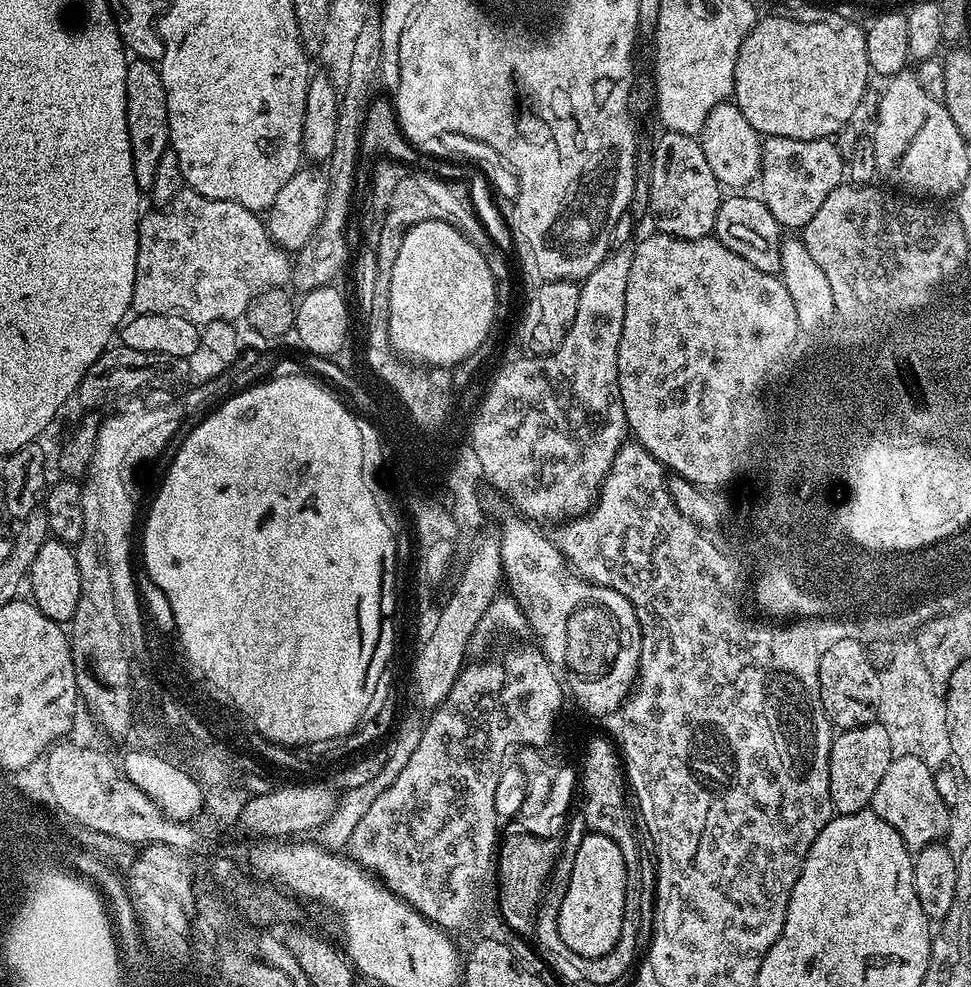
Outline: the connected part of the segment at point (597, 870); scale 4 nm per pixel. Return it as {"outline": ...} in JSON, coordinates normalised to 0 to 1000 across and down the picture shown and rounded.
{"outline":[[[606,843],[591,865],[587,894],[579,920],[575,922],[575,946],[587,963],[599,971],[628,967],[641,944],[641,926],[645,916],[645,873],[641,861],[628,849]]]}

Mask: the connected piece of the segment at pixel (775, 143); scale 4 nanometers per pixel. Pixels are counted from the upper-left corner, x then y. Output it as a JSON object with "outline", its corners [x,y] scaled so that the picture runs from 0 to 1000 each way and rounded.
{"outline":[[[788,138],[783,152],[782,198],[797,217],[804,232],[827,233],[838,221],[842,209],[851,205],[855,193],[871,182],[871,162],[856,141],[823,142],[804,138]]]}

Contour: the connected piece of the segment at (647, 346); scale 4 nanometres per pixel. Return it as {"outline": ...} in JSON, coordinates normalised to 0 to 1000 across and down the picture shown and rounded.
{"outline":[[[675,238],[665,240],[659,248],[651,251],[649,282],[645,282],[645,318],[641,322],[641,342],[636,347],[636,391],[647,429],[646,437],[650,441],[652,438],[655,441],[652,442],[654,449],[663,453],[689,479],[709,485],[721,495],[736,496],[754,482],[754,449],[750,447],[750,425],[754,405],[758,405],[758,401],[767,401],[769,397],[774,397],[779,389],[784,389],[791,374],[791,367],[787,367],[791,365],[791,353],[787,340],[783,340],[783,324],[822,324],[822,318],[819,317],[818,303],[807,288],[800,287],[799,294],[791,296],[792,277],[781,274],[781,270],[772,270],[768,261],[744,249],[744,245],[736,238],[724,239],[718,243]]]}

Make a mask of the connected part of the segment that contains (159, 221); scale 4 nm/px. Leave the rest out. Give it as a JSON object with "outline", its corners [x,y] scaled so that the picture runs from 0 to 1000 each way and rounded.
{"outline":[[[197,193],[185,195],[180,201],[168,209],[162,210],[161,215],[149,214],[144,221],[142,229],[142,270],[138,278],[138,298],[136,299],[135,315],[141,320],[154,318],[179,318],[200,326],[204,330],[225,326],[226,324],[246,325],[254,317],[257,306],[267,296],[274,292],[286,292],[296,289],[301,283],[302,260],[294,255],[288,248],[280,244],[280,238],[277,237],[273,224],[265,216],[258,215],[253,209],[245,205],[236,203],[221,203],[212,201],[208,197]]]}

